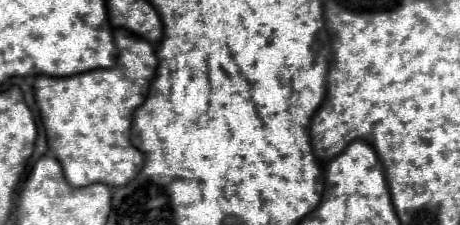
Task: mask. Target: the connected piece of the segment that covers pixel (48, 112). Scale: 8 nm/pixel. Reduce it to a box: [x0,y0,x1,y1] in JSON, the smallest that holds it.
[34,28,158,186]

